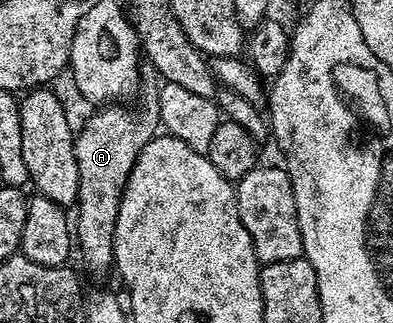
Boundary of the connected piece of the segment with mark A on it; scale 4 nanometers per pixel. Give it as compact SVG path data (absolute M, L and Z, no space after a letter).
M144 78L141 83L141 90L138 92L137 100L139 104L136 107L127 107L131 105L103 105L98 108L96 115L91 115L83 123L83 128L78 128L75 137L75 156L77 157L77 173L79 174L79 201L77 210L73 215L73 239L77 244L77 255L83 258L83 263L87 266L87 271L91 275L103 275L108 270L112 270L115 262L115 222L117 221L117 213L121 209L121 197L123 196L123 187L127 184L129 173L133 169L133 165L137 161L137 157L141 153L141 149L145 149L145 145L149 145L149 141L155 138L157 132L160 130L161 124L159 122L159 92L157 90L157 83L154 78Z

